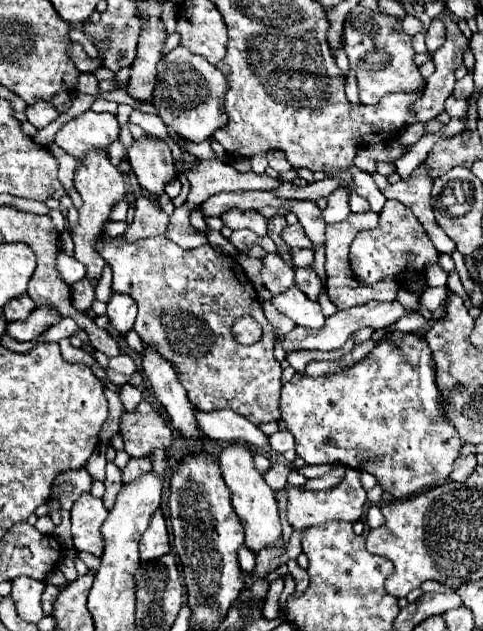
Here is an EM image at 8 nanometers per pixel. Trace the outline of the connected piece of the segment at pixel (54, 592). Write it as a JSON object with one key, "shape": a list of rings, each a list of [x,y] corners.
{"shape":[[[47,585],[47,587],[45,587],[45,591],[43,591],[43,611],[45,611],[47,615],[51,615],[53,603],[55,603],[55,599],[57,599],[57,595],[59,595],[59,587],[55,587],[55,585]]]}

